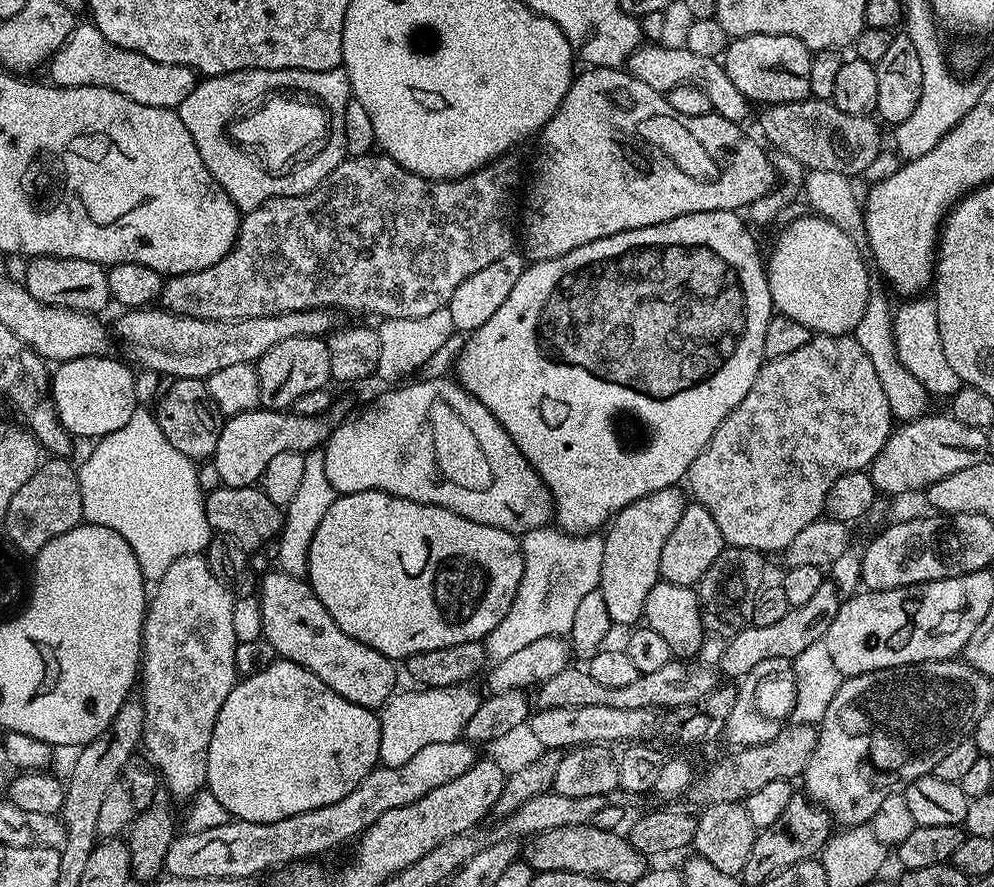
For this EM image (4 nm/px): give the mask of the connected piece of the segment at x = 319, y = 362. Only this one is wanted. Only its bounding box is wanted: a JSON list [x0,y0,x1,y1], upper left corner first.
[255,336,330,410]

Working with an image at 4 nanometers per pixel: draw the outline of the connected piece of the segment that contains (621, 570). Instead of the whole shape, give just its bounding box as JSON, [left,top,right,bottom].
[599,486,686,626]

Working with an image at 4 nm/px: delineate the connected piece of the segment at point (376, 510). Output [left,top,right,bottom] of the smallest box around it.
[306,492,524,662]

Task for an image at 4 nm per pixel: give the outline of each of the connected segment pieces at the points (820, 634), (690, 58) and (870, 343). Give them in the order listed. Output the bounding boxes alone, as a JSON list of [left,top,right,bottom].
[[718,578,842,678],[627,42,754,125],[854,283,930,422]]

